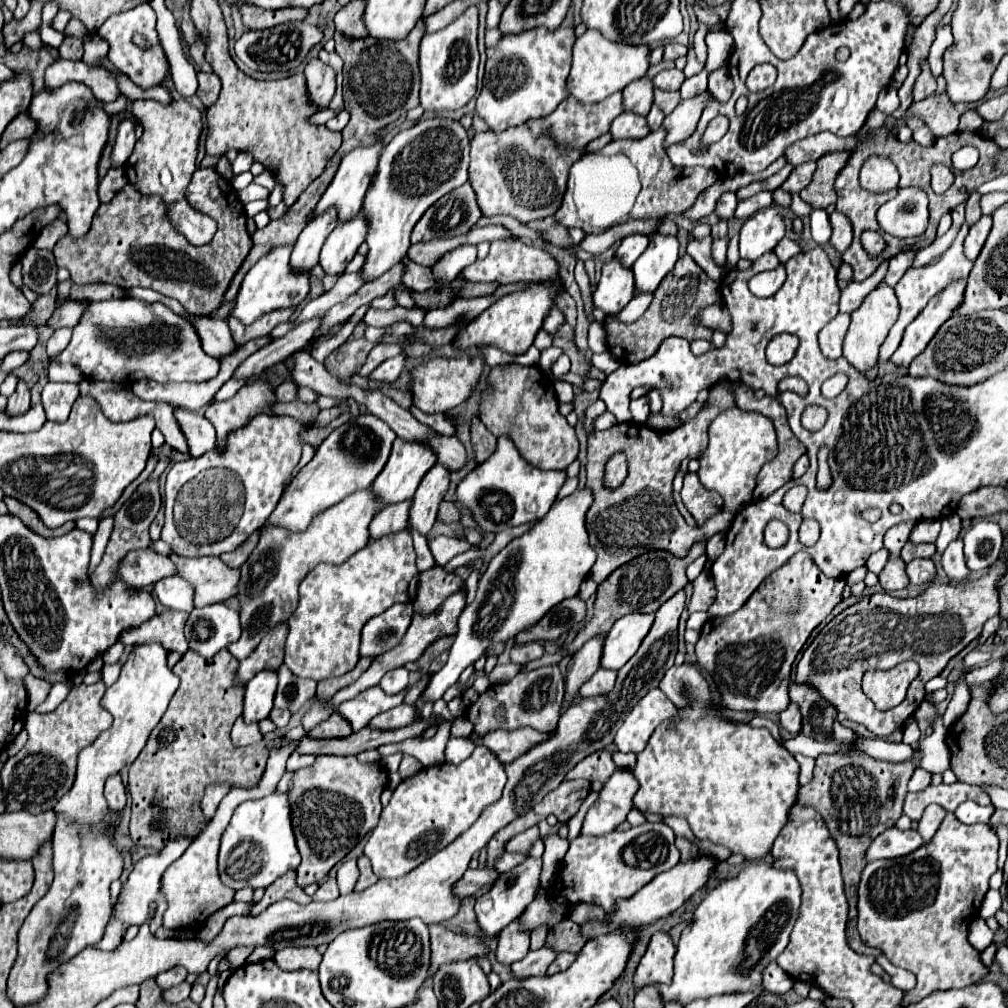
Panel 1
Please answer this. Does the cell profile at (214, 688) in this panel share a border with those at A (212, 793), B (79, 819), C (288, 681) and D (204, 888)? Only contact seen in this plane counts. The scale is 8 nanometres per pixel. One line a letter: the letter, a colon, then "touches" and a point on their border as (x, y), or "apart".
A: touches (204, 793)
B: touches (162, 715)
C: apart
D: touches (260, 779)

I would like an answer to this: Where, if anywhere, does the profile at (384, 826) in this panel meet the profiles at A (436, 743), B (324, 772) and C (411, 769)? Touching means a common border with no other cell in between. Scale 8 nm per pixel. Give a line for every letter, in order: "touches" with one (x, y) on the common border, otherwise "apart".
A: touches (434, 765)
B: touches (378, 819)
C: touches (413, 774)

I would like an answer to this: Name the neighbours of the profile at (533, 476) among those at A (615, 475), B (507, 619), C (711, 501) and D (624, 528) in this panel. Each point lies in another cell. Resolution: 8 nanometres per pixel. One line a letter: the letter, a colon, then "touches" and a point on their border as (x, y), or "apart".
A: apart
B: touches (546, 513)
C: apart
D: apart

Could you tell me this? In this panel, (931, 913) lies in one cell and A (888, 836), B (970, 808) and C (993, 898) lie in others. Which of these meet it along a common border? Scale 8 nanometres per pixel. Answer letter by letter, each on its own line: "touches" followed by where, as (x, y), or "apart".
A: touches (897, 856)
B: touches (968, 822)
C: touches (982, 901)

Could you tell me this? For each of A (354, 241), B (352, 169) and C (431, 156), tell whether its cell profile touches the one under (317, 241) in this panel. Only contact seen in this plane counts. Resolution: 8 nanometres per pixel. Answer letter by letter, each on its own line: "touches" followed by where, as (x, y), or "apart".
A: touches (324, 242)
B: touches (325, 212)
C: apart

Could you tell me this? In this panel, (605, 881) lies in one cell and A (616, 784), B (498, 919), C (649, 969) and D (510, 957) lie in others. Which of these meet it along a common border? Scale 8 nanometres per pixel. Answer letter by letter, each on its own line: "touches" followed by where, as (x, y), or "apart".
A: touches (597, 835)
B: touches (526, 908)
C: apart
D: touches (523, 927)

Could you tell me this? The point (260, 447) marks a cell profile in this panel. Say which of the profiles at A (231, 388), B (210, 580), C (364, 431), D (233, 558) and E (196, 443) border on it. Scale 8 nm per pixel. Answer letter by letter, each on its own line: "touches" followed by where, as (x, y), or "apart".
A: apart
B: touches (195, 556)
C: touches (272, 509)
D: touches (241, 544)
E: touches (204, 453)

